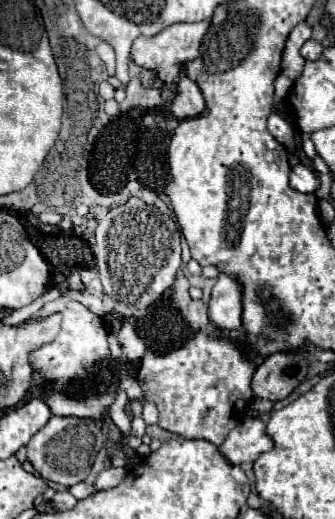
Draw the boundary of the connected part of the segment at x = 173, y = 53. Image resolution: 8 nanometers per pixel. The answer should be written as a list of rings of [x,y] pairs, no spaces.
[[[207,20],[193,22],[193,24],[185,24],[185,22],[171,24],[163,32],[155,34],[151,38],[145,38],[145,36],[137,38],[133,42],[133,48],[131,48],[131,58],[139,66],[155,70],[163,82],[175,82],[177,76],[179,76],[179,72],[181,72],[181,68],[183,68],[183,64],[189,62],[189,60],[193,60],[193,58],[197,58],[199,46],[201,46],[201,40],[203,40],[207,28],[209,28]]]

